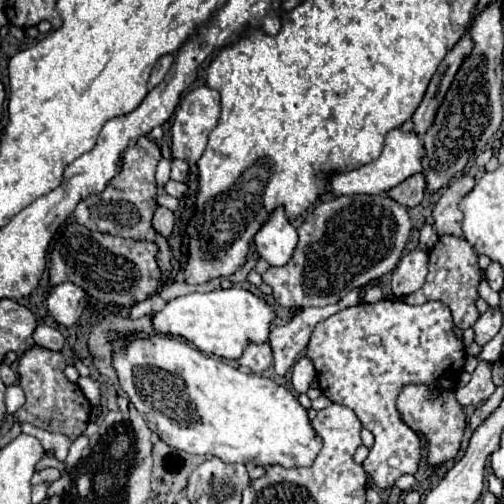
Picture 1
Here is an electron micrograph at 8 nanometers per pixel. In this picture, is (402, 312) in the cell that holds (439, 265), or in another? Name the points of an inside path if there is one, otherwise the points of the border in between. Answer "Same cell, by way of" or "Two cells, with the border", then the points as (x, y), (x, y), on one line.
Two cells, with the border (403, 299), (406, 303), (409, 303), (410, 305), (424, 304), (428, 301), (445, 303), (450, 308), (453, 317), (453, 322), (457, 330)

